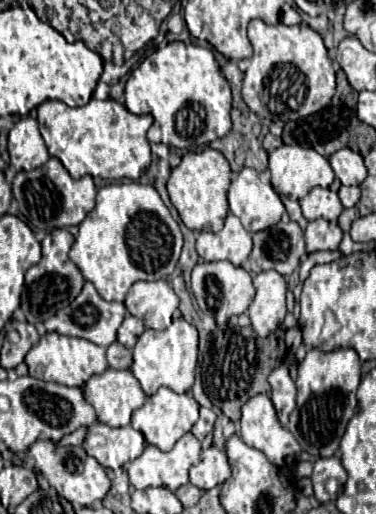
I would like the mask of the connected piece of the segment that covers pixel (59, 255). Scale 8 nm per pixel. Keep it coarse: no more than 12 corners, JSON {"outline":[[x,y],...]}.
{"outline":[[56,228],[28,268],[20,308],[30,324],[52,318],[80,294],[68,258],[74,236]]}

